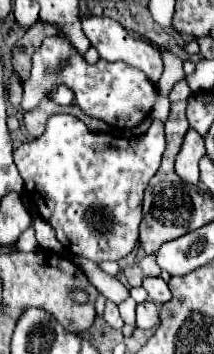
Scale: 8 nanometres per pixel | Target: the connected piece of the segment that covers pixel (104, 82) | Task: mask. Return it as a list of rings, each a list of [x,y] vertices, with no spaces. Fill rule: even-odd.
[[[53,36],[47,38],[43,42],[43,48],[39,48],[33,56],[33,70],[31,70],[31,78],[23,86],[21,108],[31,110],[31,106],[39,104],[45,86],[57,86],[61,82],[75,92],[75,104],[79,104],[79,108],[85,114],[99,118],[119,130],[139,126],[151,114],[159,96],[155,84],[147,80],[147,76],[141,70],[127,66],[123,62],[101,60],[97,64],[87,64],[85,58],[73,50],[73,46],[65,36]]]

